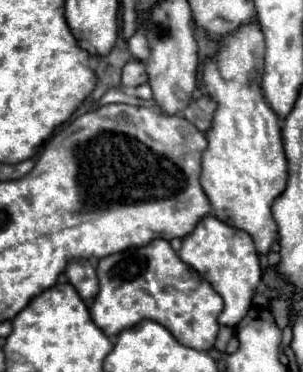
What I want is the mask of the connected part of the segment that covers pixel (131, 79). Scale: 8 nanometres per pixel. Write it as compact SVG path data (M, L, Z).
M131 60L125 68L123 68L123 78L121 78L121 86L139 86L145 84L145 68L141 62Z

